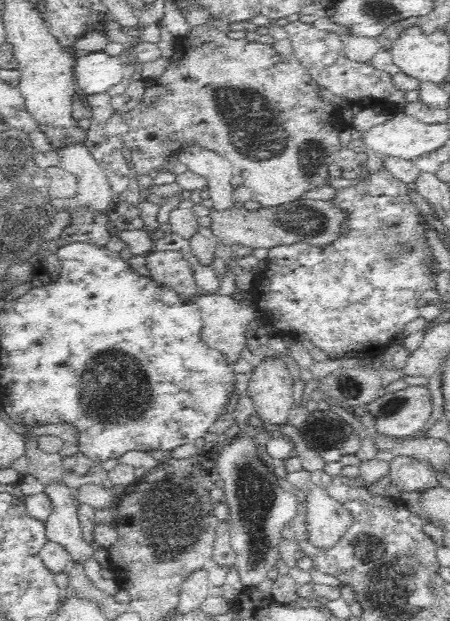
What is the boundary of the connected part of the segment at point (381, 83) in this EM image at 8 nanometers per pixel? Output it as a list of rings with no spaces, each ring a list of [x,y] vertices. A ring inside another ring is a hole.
[[[299,19],[287,23],[284,29],[288,32],[288,37],[291,39],[293,56],[307,70],[307,73],[319,86],[327,88],[327,90],[329,90],[331,94],[335,94],[335,96],[347,98],[352,105],[357,104],[361,106],[361,108],[373,109],[379,107],[381,110],[390,110],[396,114],[406,112],[407,105],[411,102],[407,102],[405,99],[405,91],[395,88],[391,74],[387,74],[385,70],[377,70],[377,68],[374,68],[370,63],[354,62],[350,60],[344,52],[344,43],[340,35],[325,30],[318,30],[311,24],[304,23]]]

